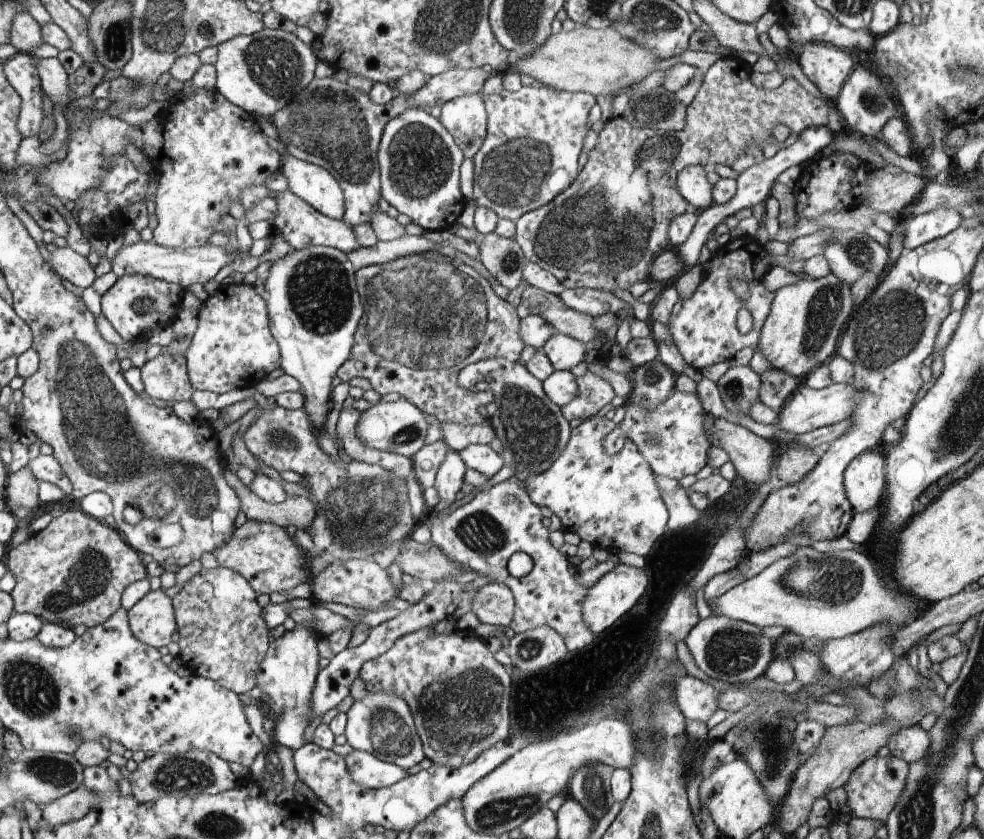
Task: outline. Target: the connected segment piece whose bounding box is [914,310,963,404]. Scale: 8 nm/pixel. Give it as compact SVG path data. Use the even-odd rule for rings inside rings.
M962 310L952 311L943 320L933 348L934 360L932 360L932 364L930 366L933 379L928 384L922 384L922 388L918 390L918 394L916 394L916 398L914 398L914 404L926 395L926 392L928 392L931 386L934 386L934 383L941 375L945 348L948 346L948 344L950 344L950 341L952 340L952 337L954 336L954 333L960 324L962 313Z

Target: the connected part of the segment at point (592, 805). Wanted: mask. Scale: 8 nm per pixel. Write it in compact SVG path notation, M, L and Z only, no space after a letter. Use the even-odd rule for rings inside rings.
M588 763L571 778L570 792L594 818L599 821L613 803L611 776L616 769L604 763Z

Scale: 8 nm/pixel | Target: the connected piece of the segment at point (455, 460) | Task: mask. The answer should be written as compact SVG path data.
M449 448L443 463L437 470L433 484L438 491L440 501L442 500L442 502L449 505L456 502L456 496L458 496L458 492L462 488L467 469L460 455Z

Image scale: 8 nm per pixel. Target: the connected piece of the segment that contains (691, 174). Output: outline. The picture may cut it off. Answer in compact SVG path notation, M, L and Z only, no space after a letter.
M688 165L677 176L680 194L689 202L691 209L707 209L714 204L712 198L713 186L706 179L706 165Z

